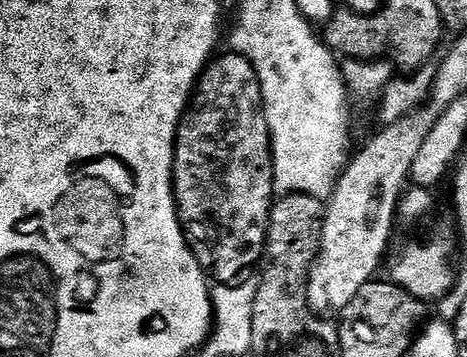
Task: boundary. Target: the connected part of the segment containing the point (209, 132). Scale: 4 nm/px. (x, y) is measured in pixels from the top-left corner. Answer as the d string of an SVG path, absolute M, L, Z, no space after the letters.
M227 53L219 54L210 60L209 67L202 73L202 78L198 80L192 98L186 108L186 113L182 117L182 122L178 125L178 136L174 138L174 201L178 205L178 220L182 222L182 229L186 232L186 237L190 245L190 251L196 258L203 271L216 277L219 284L229 284L237 280L241 271L246 271L254 262L263 258L266 249L266 234L270 228L270 210L276 202L276 192L274 189L274 154L272 153L272 141L270 140L270 130L268 121L264 113L262 104L262 94L260 93L260 81L256 77L256 69L252 61L248 61L243 55Z

